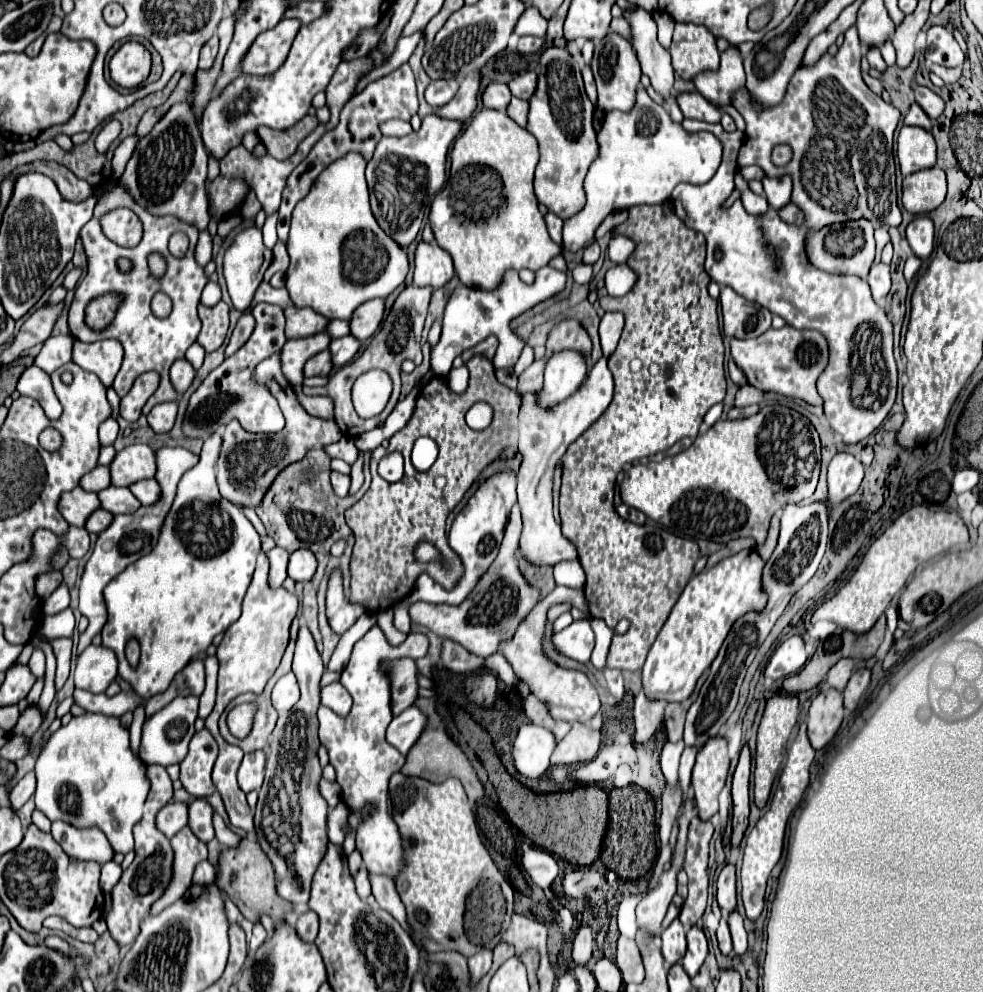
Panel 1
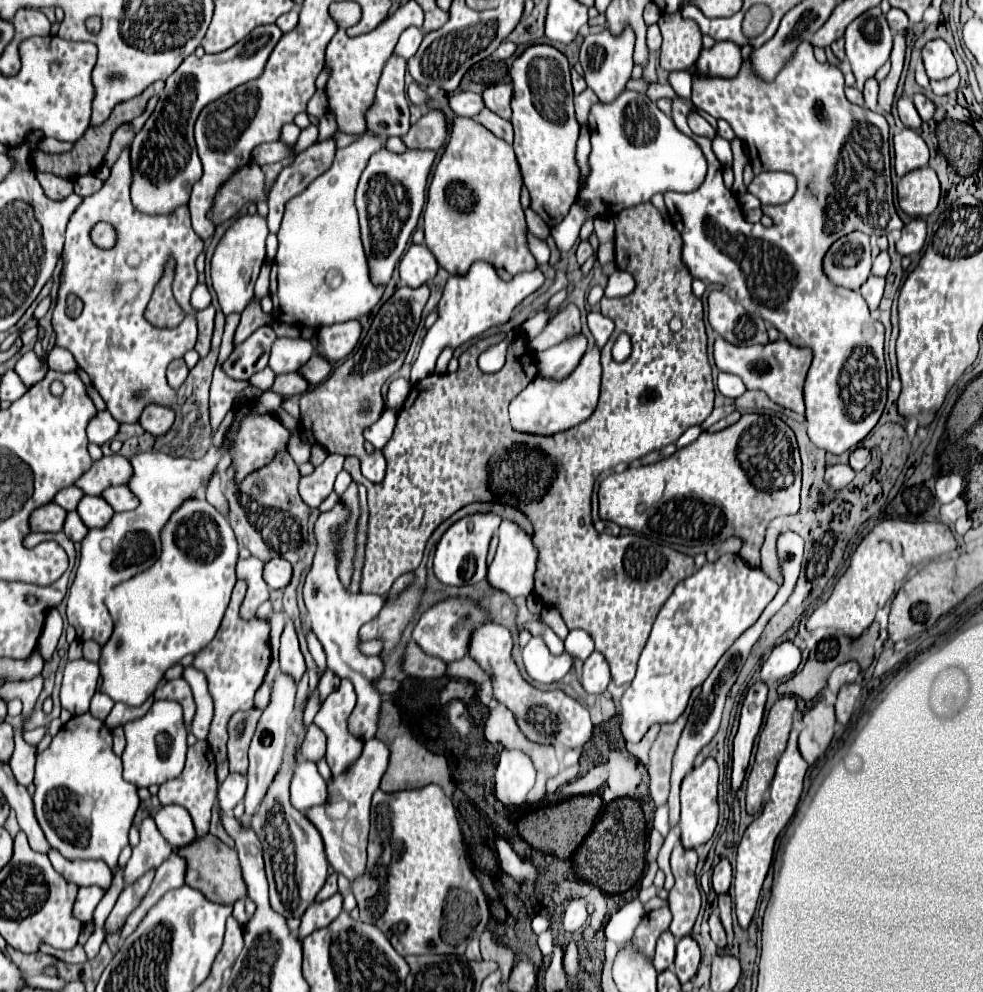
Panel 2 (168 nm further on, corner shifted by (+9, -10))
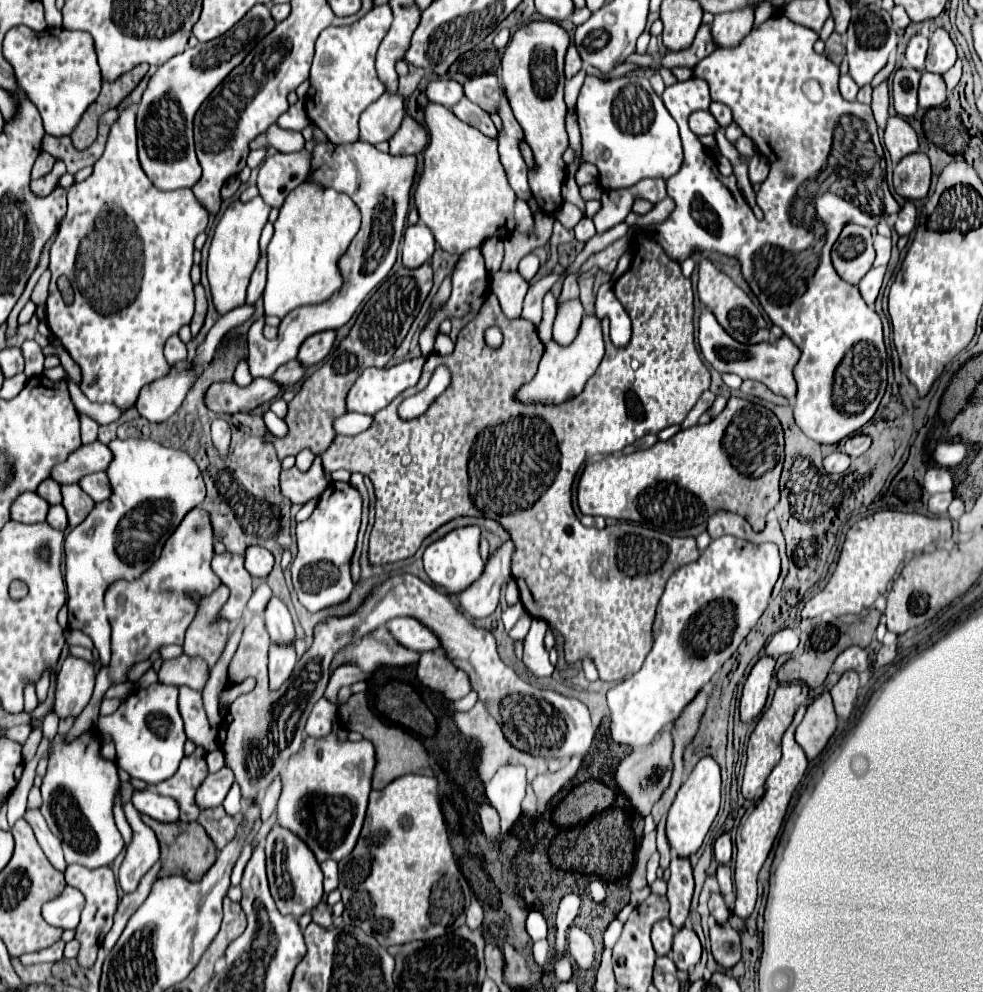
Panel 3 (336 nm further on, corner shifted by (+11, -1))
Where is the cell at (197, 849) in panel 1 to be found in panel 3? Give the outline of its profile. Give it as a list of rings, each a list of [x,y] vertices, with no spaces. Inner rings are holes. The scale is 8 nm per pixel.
[[[156,862],[156,866],[152,866],[152,870],[148,870],[148,874],[144,874],[144,878],[140,880],[140,886],[138,886],[132,894],[124,894],[124,898],[120,900],[120,906],[118,906],[118,910],[116,910],[116,916],[114,916],[114,926],[112,926],[112,930],[106,934],[104,944],[102,944],[106,950],[110,950],[110,948],[116,944],[116,940],[118,940],[118,936],[122,934],[128,918],[138,910],[138,906],[140,906],[140,904],[146,900],[146,896],[150,894],[150,888],[152,888],[152,884],[158,880],[158,874],[160,874],[160,862]]]

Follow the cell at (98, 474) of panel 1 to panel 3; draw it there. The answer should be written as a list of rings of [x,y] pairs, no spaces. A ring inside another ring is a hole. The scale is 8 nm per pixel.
[[[52,478],[44,480],[36,490],[48,504],[60,504],[60,484]]]

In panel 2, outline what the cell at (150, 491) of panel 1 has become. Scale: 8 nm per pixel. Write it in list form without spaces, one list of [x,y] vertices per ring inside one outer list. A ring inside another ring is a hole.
[[[126,485],[108,487],[102,491],[100,497],[104,497],[106,503],[114,511],[132,511],[134,507],[138,507],[138,499],[134,499],[134,495],[130,495],[130,489]]]

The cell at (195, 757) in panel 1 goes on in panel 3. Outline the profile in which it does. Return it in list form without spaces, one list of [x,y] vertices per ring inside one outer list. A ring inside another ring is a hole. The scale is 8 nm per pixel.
[[[196,746],[196,750],[190,756],[182,758],[180,768],[172,778],[156,784],[156,792],[178,800],[182,822],[194,822],[202,812],[196,806],[196,790],[200,788],[200,782],[204,782],[206,776],[208,776],[206,750]]]

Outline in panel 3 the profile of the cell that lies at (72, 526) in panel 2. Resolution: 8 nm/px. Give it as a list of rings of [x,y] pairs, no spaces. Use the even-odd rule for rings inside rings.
[[[58,504],[58,506],[50,506],[46,520],[48,520],[54,528],[58,528],[58,530],[66,530],[66,528],[68,528],[68,520],[66,520],[66,518],[68,518],[68,516],[64,514],[64,506]]]

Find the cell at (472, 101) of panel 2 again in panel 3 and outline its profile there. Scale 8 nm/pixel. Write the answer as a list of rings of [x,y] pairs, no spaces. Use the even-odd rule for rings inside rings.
[[[438,78],[438,80],[428,84],[426,94],[428,94],[430,102],[436,102],[436,104],[442,104],[442,106],[450,108],[456,102],[460,102],[460,98],[464,98],[464,88],[456,80]]]

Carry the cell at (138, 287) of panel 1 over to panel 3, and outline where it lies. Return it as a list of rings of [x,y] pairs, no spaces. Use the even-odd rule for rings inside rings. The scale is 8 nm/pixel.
[[[124,108],[120,112],[118,122],[112,126],[110,136],[108,136],[108,144],[106,150],[102,154],[102,158],[94,164],[94,172],[90,178],[86,178],[86,182],[78,182],[74,186],[68,188],[68,212],[64,216],[64,222],[60,224],[56,242],[50,248],[50,272],[52,272],[52,282],[50,282],[50,296],[48,296],[48,326],[52,330],[52,334],[64,344],[64,348],[68,350],[68,354],[74,358],[74,362],[82,368],[82,392],[90,398],[90,402],[110,402],[116,404],[120,408],[130,408],[134,406],[138,392],[154,380],[166,378],[166,374],[170,372],[170,366],[162,354],[164,350],[164,342],[172,336],[178,334],[182,326],[190,324],[192,314],[194,314],[194,286],[190,282],[190,268],[192,268],[192,252],[194,252],[194,238],[206,230],[208,224],[208,212],[204,210],[204,206],[194,198],[190,188],[180,188],[180,190],[172,190],[172,192],[160,192],[152,186],[152,182],[146,178],[144,170],[140,168],[138,156],[136,156],[136,124],[134,124],[134,108]],[[58,276],[66,276],[70,278],[70,284],[74,288],[74,302],[72,306],[66,306],[60,300],[60,290],[56,286]]]

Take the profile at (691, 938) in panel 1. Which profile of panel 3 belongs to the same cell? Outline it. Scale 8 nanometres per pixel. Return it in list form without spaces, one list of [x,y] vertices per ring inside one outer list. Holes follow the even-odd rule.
[[[680,928],[674,934],[674,944],[670,952],[670,958],[674,960],[676,968],[690,970],[700,960],[700,954],[702,954],[702,946],[696,932],[692,928]]]

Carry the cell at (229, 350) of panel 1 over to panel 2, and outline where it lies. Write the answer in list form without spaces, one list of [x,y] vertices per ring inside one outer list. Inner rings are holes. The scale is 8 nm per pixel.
[[[254,297],[254,299],[248,303],[248,307],[242,311],[242,319],[240,319],[240,325],[238,325],[238,329],[236,329],[234,343],[240,345],[240,343],[246,341],[258,327],[268,325],[268,323],[272,323],[272,317],[262,311],[260,299]]]

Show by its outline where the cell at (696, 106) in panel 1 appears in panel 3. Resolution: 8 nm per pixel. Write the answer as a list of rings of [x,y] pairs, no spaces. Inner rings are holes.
[[[694,112],[690,116],[690,130],[696,136],[706,136],[706,134],[714,134],[718,130],[718,122],[714,120],[714,116],[710,112]]]

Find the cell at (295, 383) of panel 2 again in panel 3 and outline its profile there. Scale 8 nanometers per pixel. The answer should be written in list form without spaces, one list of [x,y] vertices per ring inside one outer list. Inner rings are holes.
[[[254,378],[250,386],[240,388],[234,382],[212,384],[206,392],[206,406],[214,412],[252,412],[264,402],[274,400],[284,390],[272,378]]]

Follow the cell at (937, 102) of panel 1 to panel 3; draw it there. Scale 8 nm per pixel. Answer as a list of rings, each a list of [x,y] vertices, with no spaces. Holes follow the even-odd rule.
[[[922,72],[920,88],[918,88],[918,106],[928,110],[936,108],[946,100],[946,84],[940,74]]]

